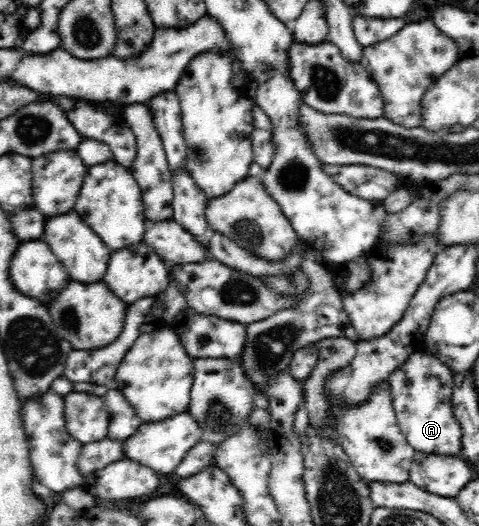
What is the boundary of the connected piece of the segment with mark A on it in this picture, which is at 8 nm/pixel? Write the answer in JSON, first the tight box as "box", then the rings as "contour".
{"box":[389,347,462,457],"contour":[[[422,347],[389,375],[390,391],[401,433],[416,452],[462,457],[462,428],[452,412],[452,370]]]}

